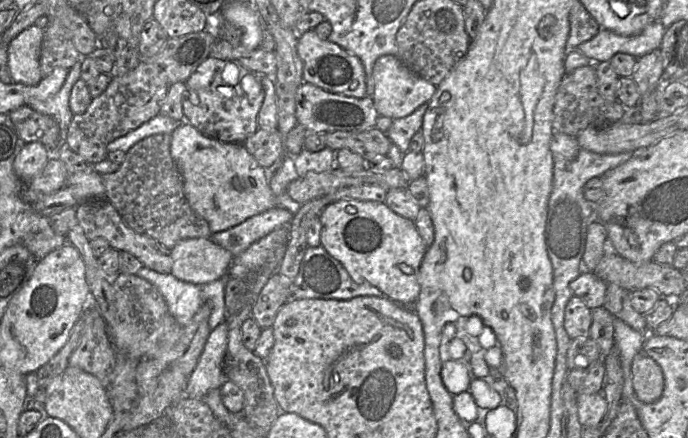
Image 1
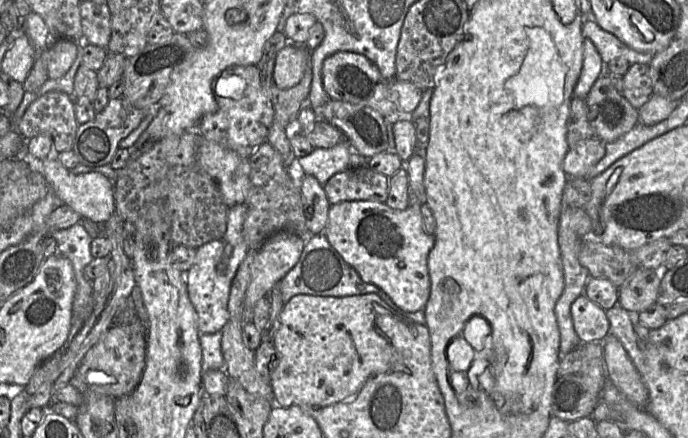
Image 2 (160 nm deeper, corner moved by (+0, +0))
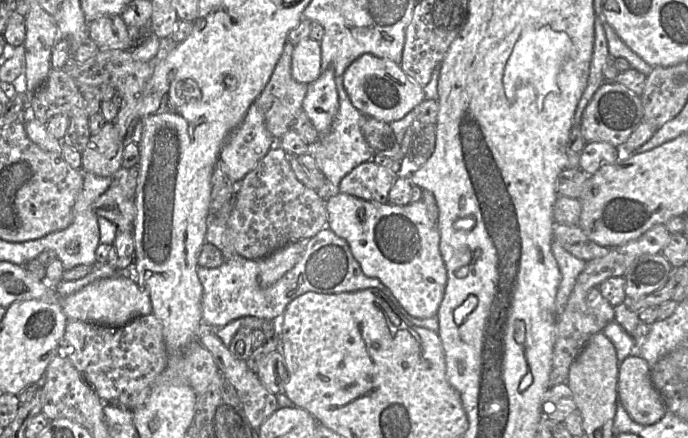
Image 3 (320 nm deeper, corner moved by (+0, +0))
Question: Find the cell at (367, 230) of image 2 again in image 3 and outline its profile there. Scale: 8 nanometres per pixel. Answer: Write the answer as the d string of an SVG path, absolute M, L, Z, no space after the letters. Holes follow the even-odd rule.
M334 191L326 199L326 211L326 226L347 241L366 276L377 278L388 287L410 316L420 319L437 316L447 284L447 269L440 252L437 223L428 216L422 199L407 205L381 204Z

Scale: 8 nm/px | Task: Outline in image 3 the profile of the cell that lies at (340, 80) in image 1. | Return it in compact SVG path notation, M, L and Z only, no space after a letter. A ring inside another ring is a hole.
M370 53L351 62L343 74L343 85L355 108L388 124L404 117L425 99L424 86L406 75L401 65Z

